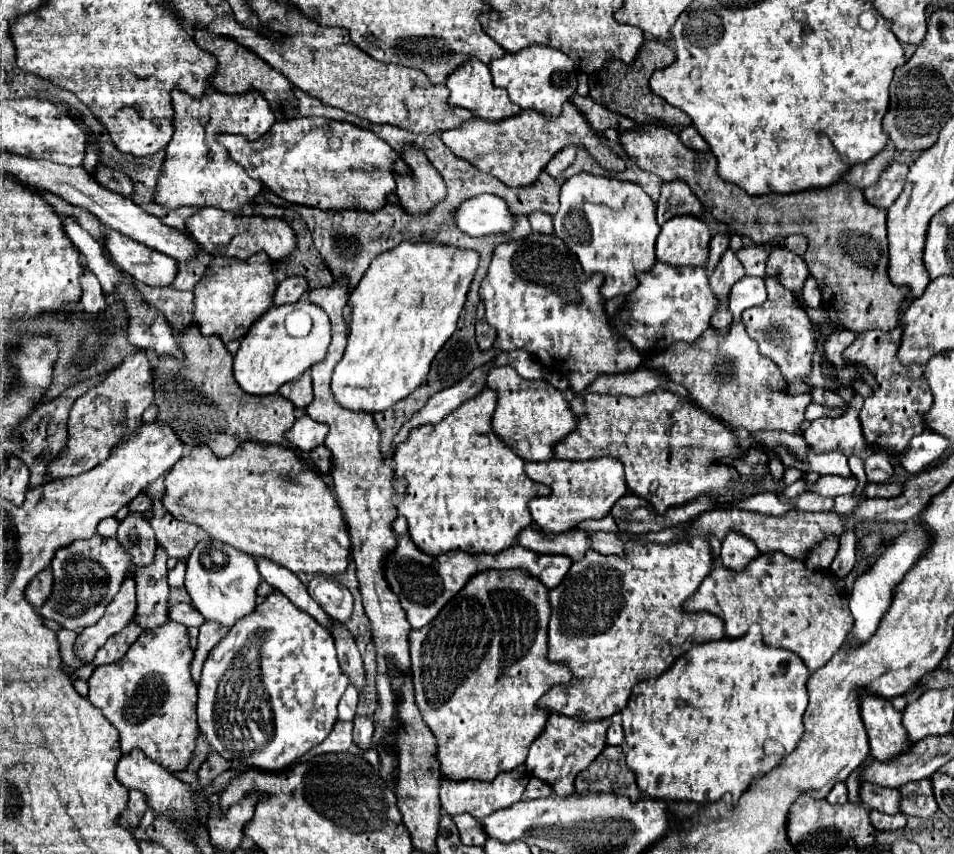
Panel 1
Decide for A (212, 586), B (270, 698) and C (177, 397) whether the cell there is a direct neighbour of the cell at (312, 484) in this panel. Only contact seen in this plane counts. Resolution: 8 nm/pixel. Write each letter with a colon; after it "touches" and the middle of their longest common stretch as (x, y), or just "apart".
A: touches (234, 547)
B: apart
C: touches (214, 452)

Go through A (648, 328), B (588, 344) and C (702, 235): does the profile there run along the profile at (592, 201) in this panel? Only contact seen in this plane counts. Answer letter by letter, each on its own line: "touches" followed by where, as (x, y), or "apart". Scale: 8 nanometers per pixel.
A: touches (639, 279)
B: touches (581, 265)
C: touches (655, 243)

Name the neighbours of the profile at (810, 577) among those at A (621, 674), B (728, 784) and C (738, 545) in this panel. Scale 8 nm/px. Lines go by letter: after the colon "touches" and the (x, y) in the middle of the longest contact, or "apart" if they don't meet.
A: touches (705, 610)
B: touches (772, 645)
C: touches (738, 571)

